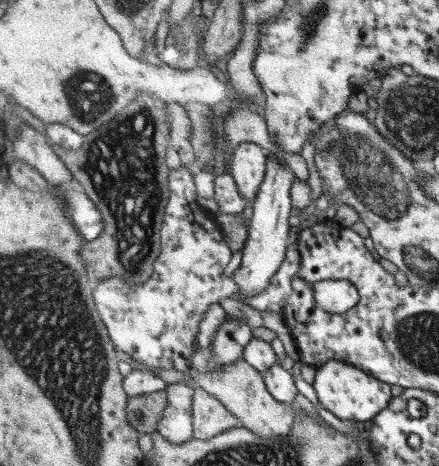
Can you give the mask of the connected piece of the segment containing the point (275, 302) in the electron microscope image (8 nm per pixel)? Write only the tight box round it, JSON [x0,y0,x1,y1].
[247,242,301,313]

